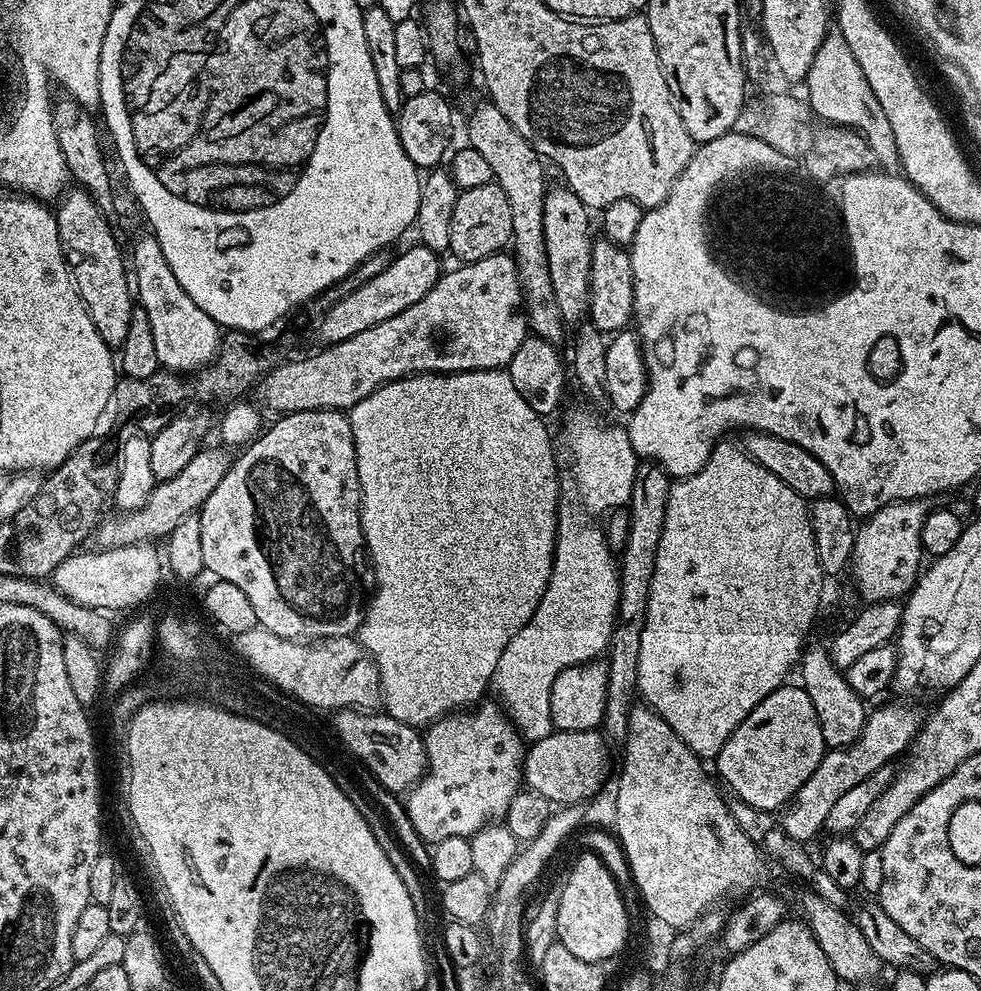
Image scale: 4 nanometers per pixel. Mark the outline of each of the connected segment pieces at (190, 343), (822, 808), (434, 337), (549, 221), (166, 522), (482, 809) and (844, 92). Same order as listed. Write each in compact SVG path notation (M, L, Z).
M145 234L137 238L132 256L130 252L130 272L134 277L135 299L139 307L146 310L146 318L150 318L150 330L154 333L154 347L158 350L161 369L173 374L192 374L217 359L216 347L222 335L220 325L212 321L210 314L206 314L206 310L202 310L186 290L182 290L155 236Z
M884 704L881 708L871 709L868 712L868 721L859 738L848 748L833 748L825 751L822 762L818 762L818 770L802 782L802 786L796 792L794 799L783 809L782 827L790 834L790 838L801 842L808 839L823 829L834 802L846 794L853 786L858 786L862 778L870 778L874 770L887 768L893 762L892 759L903 753L916 739L916 733L922 727L922 716L919 716L908 704Z
M499 251L473 264L461 263L457 272L445 271L434 290L430 290L422 302L414 302L414 306L402 310L402 314L394 314L394 318L386 318L386 322L378 322L378 326L370 326L370 330L354 334L354 338L327 345L320 350L324 352L316 352L305 360L292 358L279 364L267 372L258 384L258 390L264 395L263 407L273 408L276 414L323 408L351 410L374 390L403 376L414 376L421 372L447 374L491 368L507 369L518 346L522 346L522 342L530 335L530 329L515 259L511 255L504 255L508 254Z
M553 187L546 194L544 199L544 209L542 210L542 226L544 227L544 241L546 242L546 262L550 270L550 286L554 286L554 298L558 302L558 310L562 314L565 325L576 326L581 323L588 315L588 291L590 290L590 254L592 253L592 245L594 243L594 235L592 236L592 224L594 228L594 220L591 220L590 210L582 202L582 198L578 198L578 194L574 194L571 190L565 190L563 187Z
M202 447L194 454L194 458L191 458L190 462L174 475L174 478L157 483L150 498L146 498L146 506L133 512L116 514L113 520L111 518L101 520L94 533L95 539L100 539L99 547L122 548L127 544L155 541L157 539L155 536L167 538L174 530L174 526L182 522L182 518L199 513L204 507L206 498L214 494L218 482L222 482L222 478L228 473L229 467L229 457L224 457L216 448Z
M480 702L467 710L457 710L448 716L429 724L423 733L424 749L428 755L428 771L407 793L408 820L412 828L428 840L429 845L442 842L446 838L471 837L481 832L485 826L503 821L508 813L510 802L524 784L524 759L526 757L526 741L516 731L507 711L499 703Z
M839 30L829 31L824 37L822 46L814 54L810 62L810 85L816 96L836 96L836 120L840 126L847 126L861 134L866 134L868 145L875 153L875 159L880 160L884 168L896 168L896 143L894 130L890 126L890 118L886 118L886 110L874 98L870 90L870 82L866 82L866 74L862 74L862 66L858 66L858 58L854 58L854 50L846 44L846 38Z

